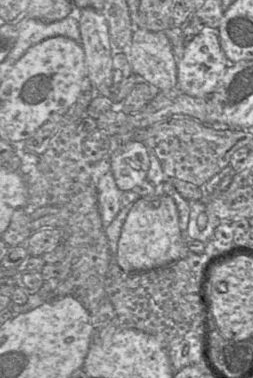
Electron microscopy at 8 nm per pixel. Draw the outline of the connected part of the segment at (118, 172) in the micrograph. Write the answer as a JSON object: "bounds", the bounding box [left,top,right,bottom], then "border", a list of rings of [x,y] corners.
{"bounds":[111,141,150,190],"border":[[[129,141],[112,153],[111,169],[117,187],[133,190],[147,176],[150,160],[147,147],[137,141]]]}

